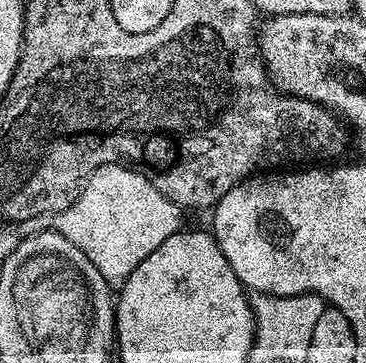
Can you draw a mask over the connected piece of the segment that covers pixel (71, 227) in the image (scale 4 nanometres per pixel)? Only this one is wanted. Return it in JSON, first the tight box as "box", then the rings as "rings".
{"box":[54,163,182,285],"rings":[[[109,163],[87,180],[77,200],[66,211],[57,214],[54,231],[83,252],[106,281],[117,285],[139,269],[143,257],[151,257],[167,237],[182,230],[181,215],[182,208],[163,197],[147,176],[132,167]]]}

